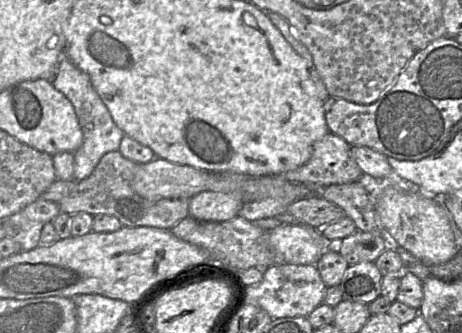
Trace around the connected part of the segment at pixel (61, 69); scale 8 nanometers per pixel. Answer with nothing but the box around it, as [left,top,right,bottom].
[50,56,124,181]

